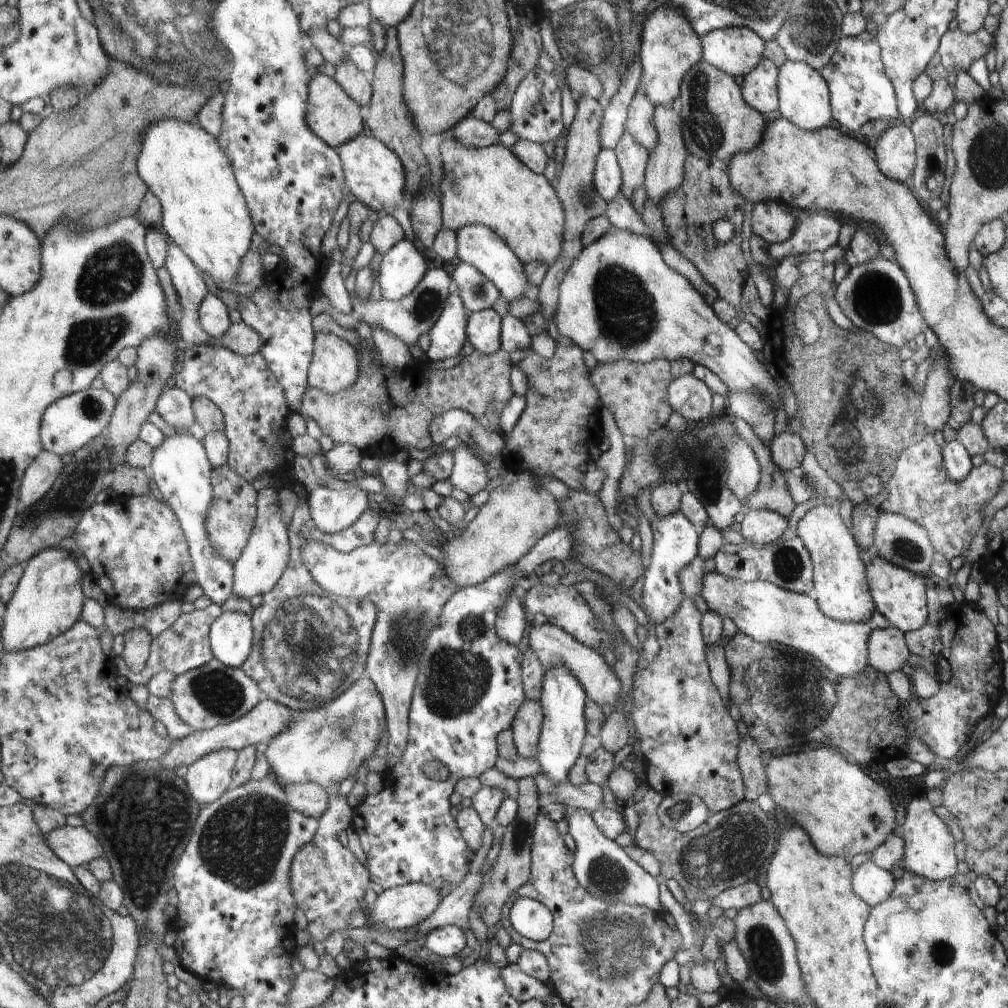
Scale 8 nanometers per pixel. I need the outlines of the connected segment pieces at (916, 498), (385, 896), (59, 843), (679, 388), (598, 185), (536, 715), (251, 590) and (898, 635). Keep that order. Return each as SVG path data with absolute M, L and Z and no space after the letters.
M930 433L922 442L907 448L900 455L897 466L894 478L884 483L884 490L890 494L878 505L880 511L896 513L923 525L936 552L940 552L946 560L960 556L970 546L972 536L980 530L982 516L978 510L982 508L984 512L984 508L1003 490L1004 472L1000 472L999 467L983 463L972 467L962 482L952 480L944 460L944 444Z
M408 883L378 890L376 902L365 912L371 928L400 931L424 922L441 901L440 892L432 885Z
M66 824L64 828L58 828L46 837L56 854L74 869L88 866L96 858L105 856L100 837L88 830L86 825L76 827Z
M687 374L672 380L667 400L693 428L711 419L712 393L704 382Z
M601 149L595 162L594 188L606 201L614 200L623 188L623 171L613 150Z
M526 700L515 715L513 741L522 758L539 755L539 740L542 738L543 704L538 700Z
M264 487L258 492L258 518L255 520L255 528L251 532L250 542L247 543L243 554L234 562L234 594L240 598L254 598L271 592L279 583L290 566L291 542L290 536L286 536L286 524L280 520L278 508L276 508L276 492L272 487Z
M898 628L871 630L867 648L869 664L887 675L900 671L910 658L908 647L904 642L904 634Z

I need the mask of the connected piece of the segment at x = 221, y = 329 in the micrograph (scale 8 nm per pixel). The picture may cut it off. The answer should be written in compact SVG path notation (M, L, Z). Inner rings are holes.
M210 293L206 296L200 314L204 330L214 339L220 340L231 331L230 309L217 295Z

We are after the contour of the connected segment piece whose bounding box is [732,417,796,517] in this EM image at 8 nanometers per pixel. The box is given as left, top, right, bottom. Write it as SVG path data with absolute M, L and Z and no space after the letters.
M732 417L733 425L740 438L746 439L748 446L756 455L756 460L761 468L761 479L754 494L744 500L745 508L768 509L788 517L796 507L790 496L786 474L776 470L776 465L771 457L768 444L764 444L752 430L751 426L741 418Z

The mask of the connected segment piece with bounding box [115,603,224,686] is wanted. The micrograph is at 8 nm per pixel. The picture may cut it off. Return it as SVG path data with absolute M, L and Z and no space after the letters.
M212 603L208 608L196 609L191 613L183 614L172 628L168 628L162 636L155 639L151 659L144 672L135 673L121 654L115 657L119 674L126 676L130 685L144 684L148 686L149 682L162 671L170 670L170 672L183 675L191 670L206 666L215 659L215 652L211 643L211 628L214 622L223 615L223 612L223 606Z

